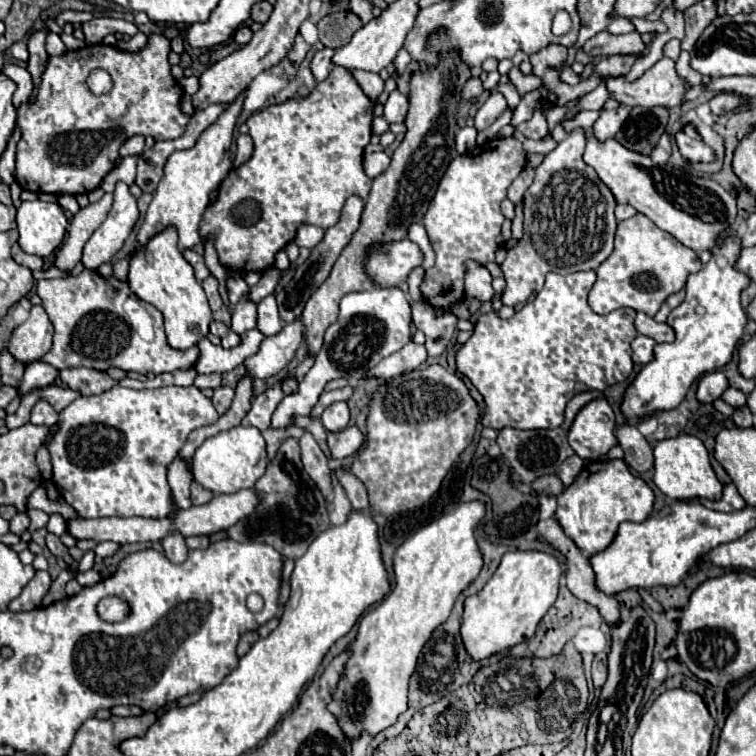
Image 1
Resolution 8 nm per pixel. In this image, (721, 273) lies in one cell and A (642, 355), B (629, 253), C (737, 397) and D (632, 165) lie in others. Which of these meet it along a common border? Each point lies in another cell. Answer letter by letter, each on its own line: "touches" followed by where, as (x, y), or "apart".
A: touches (652, 359)
B: touches (690, 275)
C: apart
D: touches (718, 241)

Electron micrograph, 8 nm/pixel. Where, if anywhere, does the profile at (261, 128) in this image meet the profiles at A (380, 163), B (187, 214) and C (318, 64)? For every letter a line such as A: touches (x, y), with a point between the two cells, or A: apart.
A: touches (364, 169)
B: touches (200, 221)
C: touches (327, 76)

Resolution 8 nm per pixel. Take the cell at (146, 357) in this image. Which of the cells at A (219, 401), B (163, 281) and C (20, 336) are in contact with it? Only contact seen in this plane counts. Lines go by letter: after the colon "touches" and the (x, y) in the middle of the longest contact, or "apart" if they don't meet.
A: apart
B: touches (165, 335)
C: touches (53, 330)

